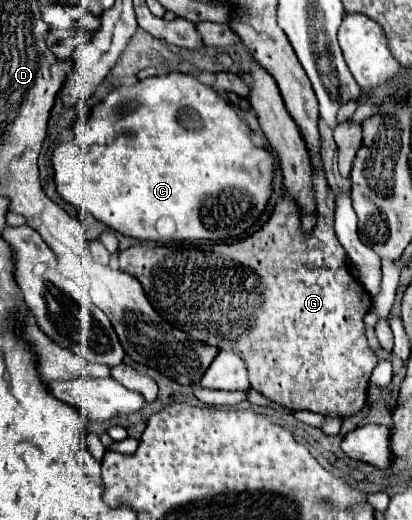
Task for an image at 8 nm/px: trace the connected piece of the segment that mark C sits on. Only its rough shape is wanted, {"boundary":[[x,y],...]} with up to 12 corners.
{"boundary":[[210,86],[114,88],[58,194],[138,240],[236,240],[274,158]]}

